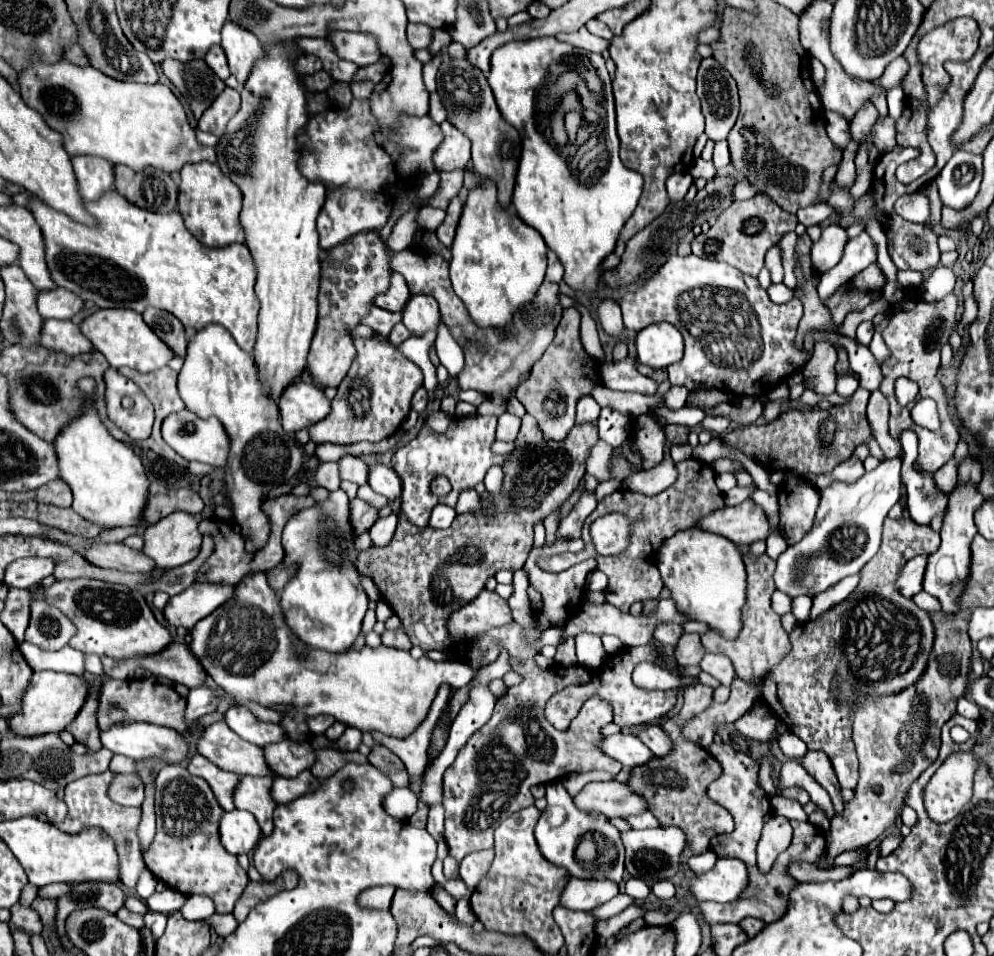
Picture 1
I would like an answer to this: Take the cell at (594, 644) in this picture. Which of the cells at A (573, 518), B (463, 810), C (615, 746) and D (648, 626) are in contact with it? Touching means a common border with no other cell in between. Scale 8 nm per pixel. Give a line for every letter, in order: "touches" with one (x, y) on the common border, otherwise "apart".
A: apart
B: touches (585, 667)
C: apart
D: touches (589, 633)

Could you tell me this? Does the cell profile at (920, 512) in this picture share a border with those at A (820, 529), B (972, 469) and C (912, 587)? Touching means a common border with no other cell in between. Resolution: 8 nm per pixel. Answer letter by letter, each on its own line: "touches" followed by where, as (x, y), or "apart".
A: touches (900, 476)
B: apart
C: apart

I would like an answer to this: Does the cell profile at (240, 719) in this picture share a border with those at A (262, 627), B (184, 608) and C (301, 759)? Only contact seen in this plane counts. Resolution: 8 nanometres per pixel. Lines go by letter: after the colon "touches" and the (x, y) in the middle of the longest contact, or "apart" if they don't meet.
A: touches (285, 730)
B: apart
C: touches (275, 742)

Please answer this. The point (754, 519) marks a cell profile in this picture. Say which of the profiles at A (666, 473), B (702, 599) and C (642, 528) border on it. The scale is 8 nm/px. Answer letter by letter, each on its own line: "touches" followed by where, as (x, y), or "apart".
A: apart
B: touches (720, 535)
C: touches (709, 513)

